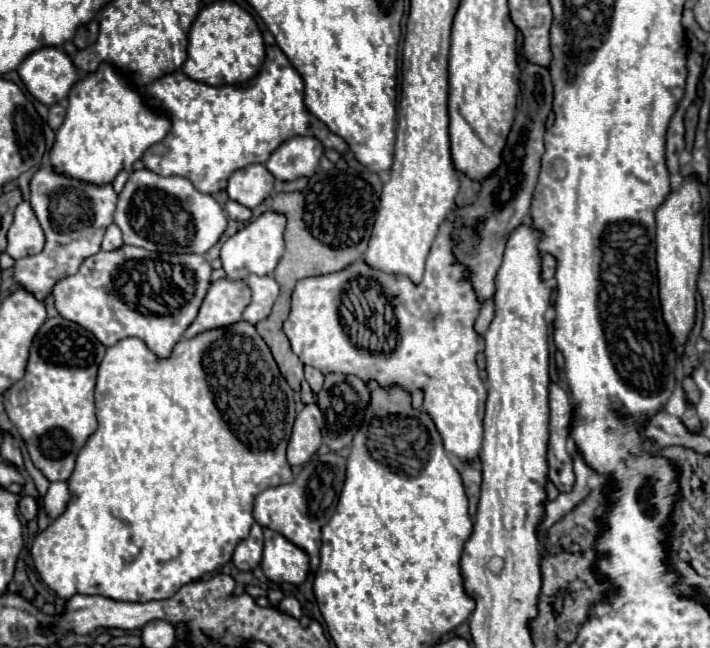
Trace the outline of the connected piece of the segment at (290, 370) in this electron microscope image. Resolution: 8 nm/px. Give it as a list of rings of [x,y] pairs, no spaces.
[[[320,170],[314,178],[310,178],[308,186],[302,192],[286,192],[276,194],[272,200],[272,208],[276,212],[286,214],[288,224],[284,232],[286,250],[280,258],[274,278],[280,284],[280,296],[272,308],[272,314],[256,324],[256,330],[266,340],[272,350],[272,356],[288,380],[294,392],[300,392],[300,382],[304,378],[304,364],[300,364],[298,356],[292,352],[288,338],[282,332],[282,322],[288,318],[290,294],[298,280],[306,276],[320,276],[328,272],[344,270],[348,264],[356,262],[364,250],[368,248],[368,240],[372,234],[372,224],[378,208],[378,198],[382,192],[382,182],[374,172],[356,172],[356,170]]]

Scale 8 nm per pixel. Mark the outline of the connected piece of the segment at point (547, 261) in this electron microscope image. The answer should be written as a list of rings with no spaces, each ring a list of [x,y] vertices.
[[[546,252],[540,254],[540,260],[542,260],[542,280],[550,280],[556,270],[556,260]]]

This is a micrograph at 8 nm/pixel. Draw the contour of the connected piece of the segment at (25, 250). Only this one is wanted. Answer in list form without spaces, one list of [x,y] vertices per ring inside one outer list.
[[[20,202],[14,212],[14,222],[8,230],[8,254],[14,260],[20,260],[24,256],[40,254],[44,244],[46,238],[30,202]]]

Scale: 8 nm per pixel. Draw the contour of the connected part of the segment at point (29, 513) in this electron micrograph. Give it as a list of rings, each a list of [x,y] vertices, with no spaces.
[[[22,496],[22,498],[20,498],[20,514],[22,514],[26,520],[34,520],[34,518],[36,518],[36,512],[38,512],[36,500],[30,498],[30,496]]]

